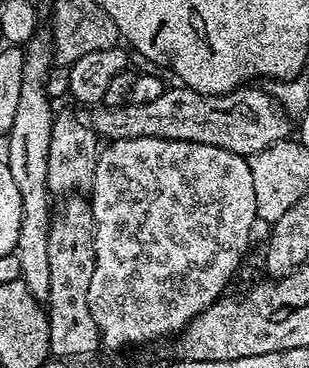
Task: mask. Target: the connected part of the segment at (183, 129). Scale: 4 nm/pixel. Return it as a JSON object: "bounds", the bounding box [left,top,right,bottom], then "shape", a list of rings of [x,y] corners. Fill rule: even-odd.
{"bounds":[91,84,291,156],"shape":[[[180,84],[170,85],[163,92],[163,96],[159,96],[159,100],[153,100],[151,104],[139,104],[138,102],[130,101],[124,106],[107,106],[102,105],[100,108],[92,111],[93,118],[91,117],[91,125],[95,133],[97,133],[98,139],[108,140],[109,142],[118,142],[126,138],[127,140],[135,140],[136,138],[165,138],[168,142],[198,142],[199,144],[207,144],[208,146],[214,146],[215,148],[223,148],[227,152],[235,152],[236,154],[244,154],[246,156],[252,156],[263,152],[263,148],[273,146],[276,142],[286,141],[291,134],[291,126],[289,130],[289,121],[291,121],[290,115],[286,113],[282,105],[272,95],[266,93],[264,89],[249,90],[250,88],[242,88],[239,90],[232,90],[230,94],[200,94],[194,90],[190,90],[187,86]]]}

